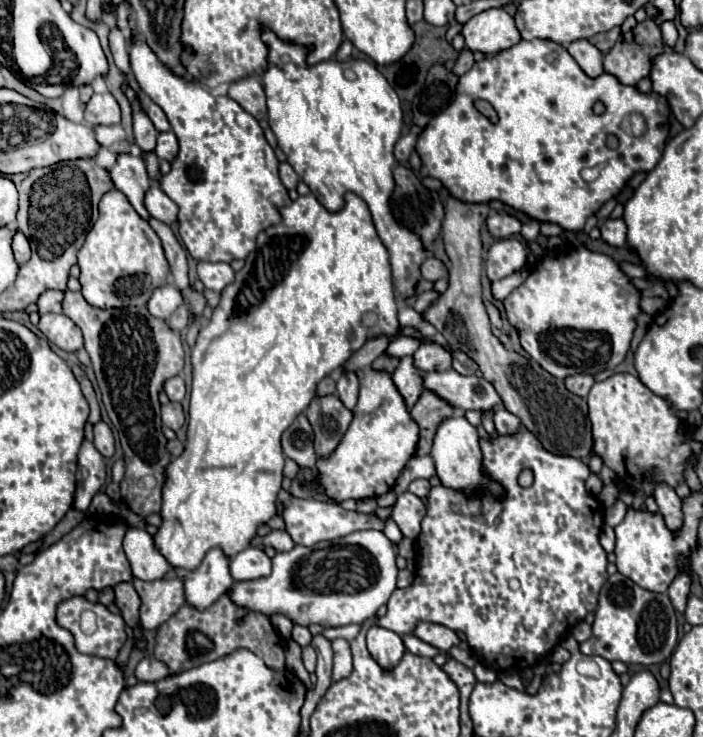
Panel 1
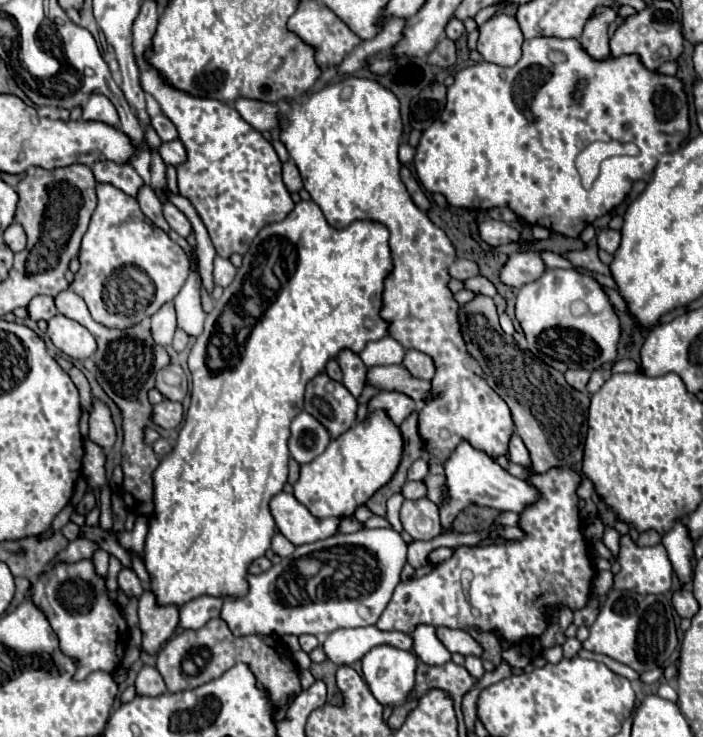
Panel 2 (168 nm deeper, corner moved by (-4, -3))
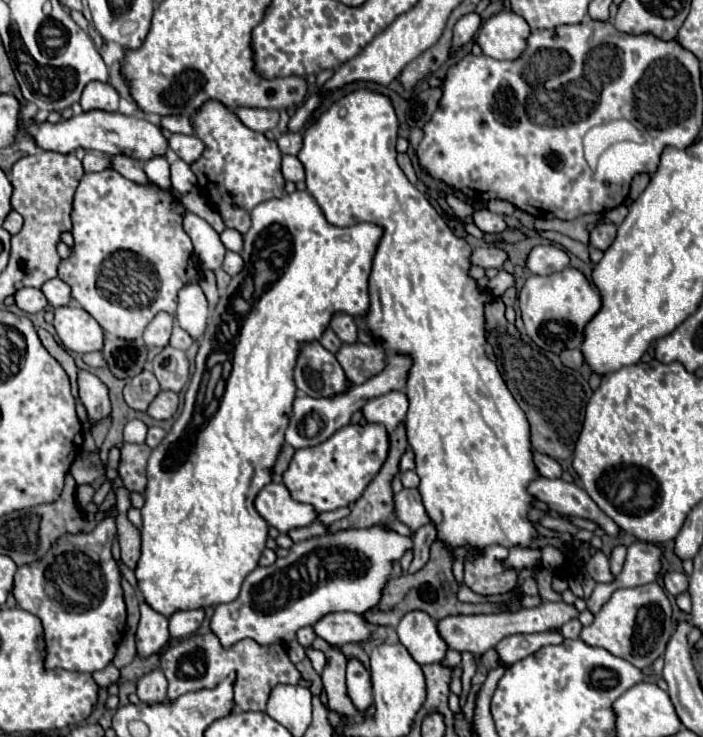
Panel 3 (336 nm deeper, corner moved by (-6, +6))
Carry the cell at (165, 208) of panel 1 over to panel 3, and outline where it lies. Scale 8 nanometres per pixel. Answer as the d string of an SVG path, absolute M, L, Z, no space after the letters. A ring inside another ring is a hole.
M184 211L182 213L182 221L184 221L184 231L188 233L188 237L194 243L194 253L200 261L202 269L218 269L222 265L224 259L224 245L220 241L220 235L198 215Z

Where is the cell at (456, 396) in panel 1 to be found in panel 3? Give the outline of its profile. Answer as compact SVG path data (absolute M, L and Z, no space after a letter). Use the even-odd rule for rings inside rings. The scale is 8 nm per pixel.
M358 341L354 345L342 345L336 359L340 361L348 381L362 385L364 381L376 377L376 373L384 371L386 351L378 345L364 345Z

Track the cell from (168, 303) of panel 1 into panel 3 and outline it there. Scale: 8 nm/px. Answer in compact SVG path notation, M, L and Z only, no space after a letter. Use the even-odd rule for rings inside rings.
M158 313L144 331L144 343L148 347L152 345L166 347L172 333L172 325L174 325L174 317L170 313Z

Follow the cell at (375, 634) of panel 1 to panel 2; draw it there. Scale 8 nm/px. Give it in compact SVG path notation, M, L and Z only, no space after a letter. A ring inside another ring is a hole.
M376 646L362 658L364 680L382 706L402 706L414 692L416 656L412 652L394 650L392 646Z

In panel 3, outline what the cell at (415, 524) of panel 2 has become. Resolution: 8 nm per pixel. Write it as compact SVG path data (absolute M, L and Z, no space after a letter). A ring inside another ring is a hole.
M402 489L400 493L396 493L394 507L396 507L398 521L408 525L412 531L430 523L430 517L424 509L424 503L422 503L418 489Z

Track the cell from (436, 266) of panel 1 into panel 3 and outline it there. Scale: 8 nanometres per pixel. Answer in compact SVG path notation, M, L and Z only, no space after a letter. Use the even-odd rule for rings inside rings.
M478 247L470 255L470 263L478 265L478 267L484 267L484 269L488 269L488 267L500 269L504 261L506 261L506 253L502 249L496 249L496 247L490 247L490 249L488 247Z

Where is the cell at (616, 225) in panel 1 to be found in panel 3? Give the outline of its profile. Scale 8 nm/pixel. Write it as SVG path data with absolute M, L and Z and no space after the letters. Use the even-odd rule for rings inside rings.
M610 221L598 223L590 231L590 245L600 249L600 251L606 251L612 245L612 241L616 239L616 231L618 231L618 227L614 223L610 223Z

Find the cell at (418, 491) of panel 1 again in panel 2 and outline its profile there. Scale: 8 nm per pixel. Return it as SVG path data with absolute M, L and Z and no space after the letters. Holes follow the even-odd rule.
M406 482L406 484L402 486L402 496L408 498L408 500L424 498L424 496L426 496L426 486L424 486L424 482Z

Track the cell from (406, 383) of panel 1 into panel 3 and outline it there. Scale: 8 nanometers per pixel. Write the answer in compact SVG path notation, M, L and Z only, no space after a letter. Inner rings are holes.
M392 391L380 397L372 397L372 401L368 401L362 407L364 417L370 423L384 423L388 433L392 433L392 429L396 429L396 425L404 421L406 411L408 411L408 397L404 391Z

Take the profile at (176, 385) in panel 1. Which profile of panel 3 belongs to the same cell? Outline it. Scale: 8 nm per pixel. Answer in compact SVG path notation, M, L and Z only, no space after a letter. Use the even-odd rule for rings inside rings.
M164 347L162 353L158 353L152 361L152 373L160 381L162 389L170 389L174 393L180 393L180 389L188 381L188 359L184 351L174 347Z

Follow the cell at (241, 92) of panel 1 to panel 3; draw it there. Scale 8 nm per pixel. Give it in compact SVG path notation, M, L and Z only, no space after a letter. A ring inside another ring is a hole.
M238 107L236 115L240 117L240 121L260 133L266 133L270 129L276 129L280 113L278 111L268 111L268 109L252 109L252 107Z

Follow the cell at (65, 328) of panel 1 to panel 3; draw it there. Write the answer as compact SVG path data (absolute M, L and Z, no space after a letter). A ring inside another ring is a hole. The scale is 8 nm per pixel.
M66 305L54 309L52 321L62 345L76 353L100 351L104 343L104 333L98 321L80 307Z

